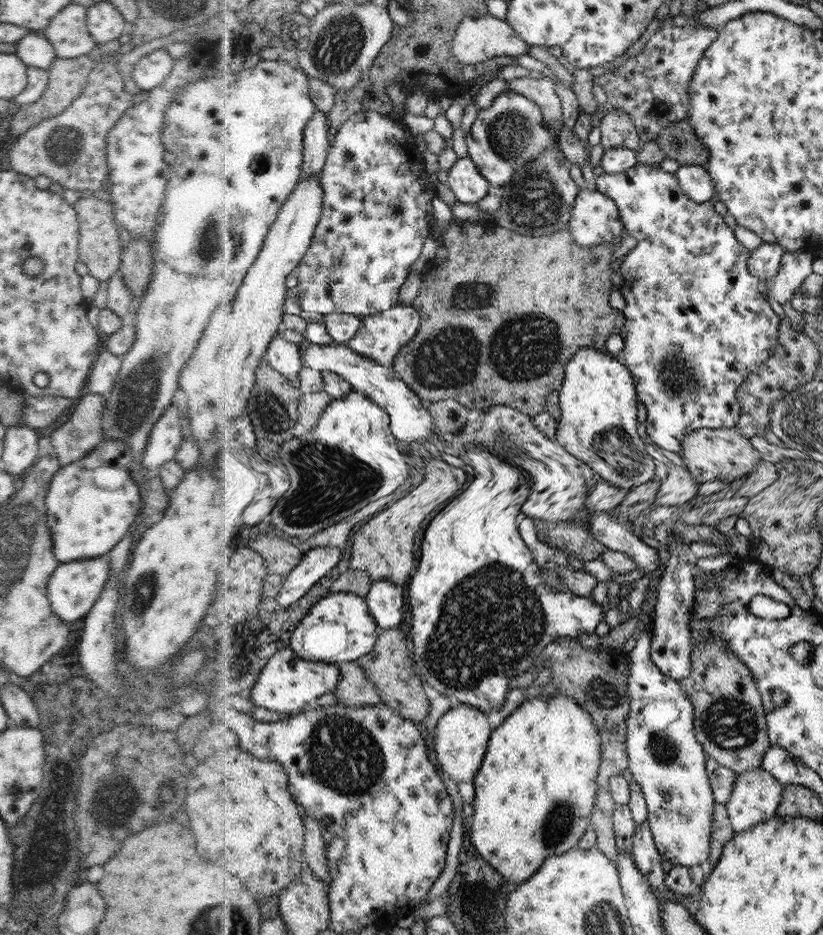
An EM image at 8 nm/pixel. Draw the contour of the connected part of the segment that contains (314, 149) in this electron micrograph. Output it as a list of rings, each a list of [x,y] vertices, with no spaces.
[[[318,108],[316,116],[312,117],[312,121],[308,124],[306,133],[307,157],[304,160],[304,179],[323,175],[331,147],[328,130],[333,131],[330,117],[326,115],[326,111]]]

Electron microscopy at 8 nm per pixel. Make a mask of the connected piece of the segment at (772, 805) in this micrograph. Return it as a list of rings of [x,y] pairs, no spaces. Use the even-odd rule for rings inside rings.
[[[762,766],[749,772],[736,773],[730,799],[725,804],[734,832],[736,834],[744,832],[762,822],[770,821],[772,817],[778,815],[778,809],[783,800],[783,788],[779,784],[779,780],[770,772],[764,770]]]

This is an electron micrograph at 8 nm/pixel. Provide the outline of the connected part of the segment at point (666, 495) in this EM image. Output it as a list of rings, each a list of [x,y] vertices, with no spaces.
[[[672,463],[667,478],[662,480],[659,486],[659,494],[655,502],[658,506],[682,506],[697,496],[698,490],[699,484],[692,478],[690,471],[684,466]]]

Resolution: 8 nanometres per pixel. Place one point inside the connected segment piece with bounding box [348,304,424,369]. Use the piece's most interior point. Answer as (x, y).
(384, 335)

